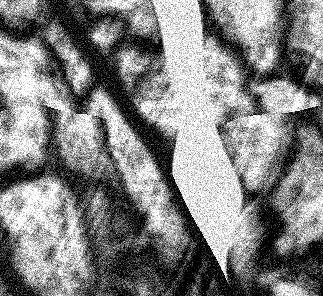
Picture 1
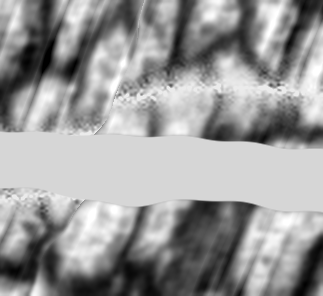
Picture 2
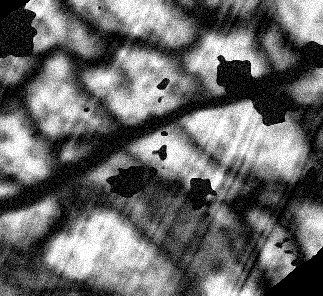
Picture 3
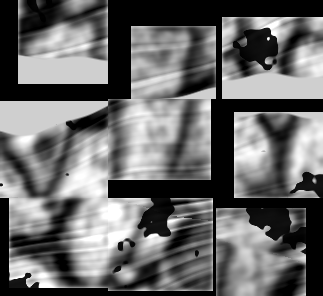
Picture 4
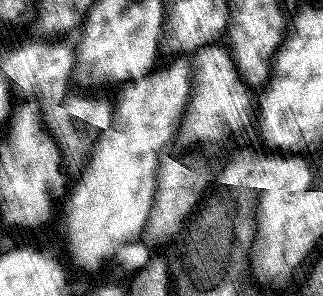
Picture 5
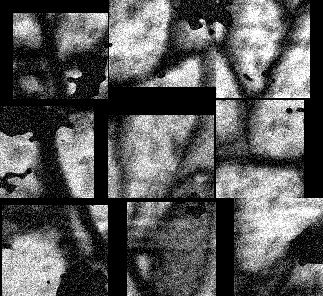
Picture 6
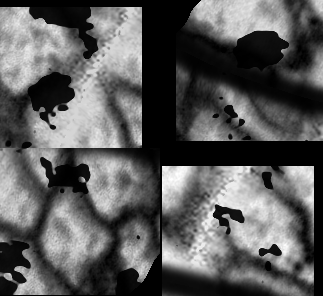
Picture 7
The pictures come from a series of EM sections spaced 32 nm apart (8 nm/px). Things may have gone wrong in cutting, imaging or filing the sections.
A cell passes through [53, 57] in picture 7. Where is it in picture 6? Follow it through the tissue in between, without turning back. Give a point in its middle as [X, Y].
[288, 198]

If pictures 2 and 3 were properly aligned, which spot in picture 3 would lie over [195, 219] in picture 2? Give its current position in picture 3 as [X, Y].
[173, 197]

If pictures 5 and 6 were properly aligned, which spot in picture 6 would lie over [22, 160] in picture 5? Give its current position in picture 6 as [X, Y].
[10, 147]

